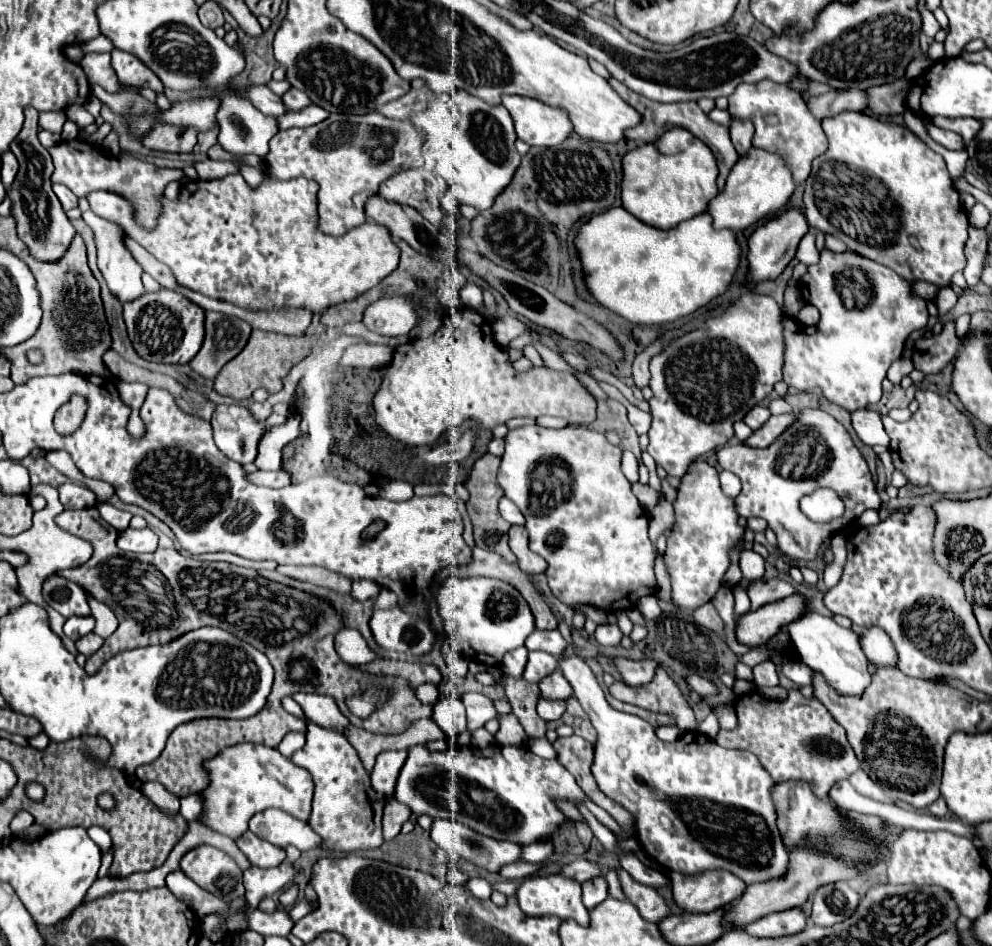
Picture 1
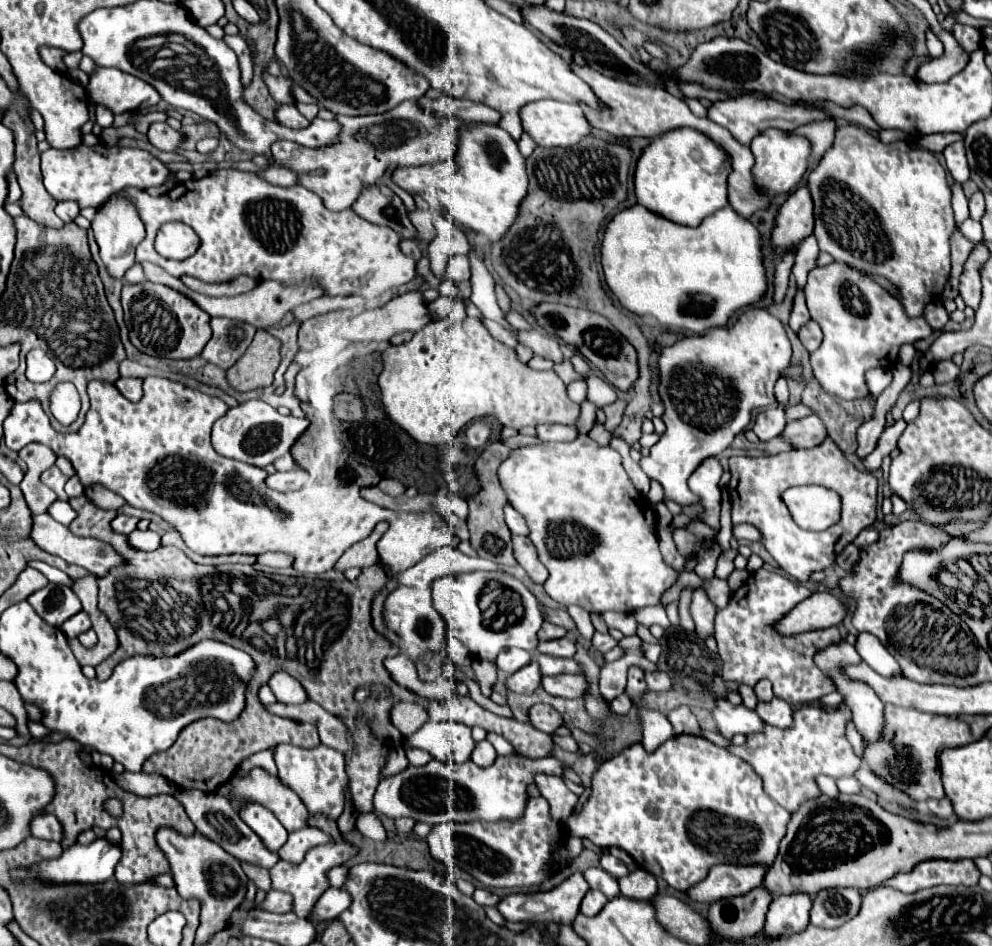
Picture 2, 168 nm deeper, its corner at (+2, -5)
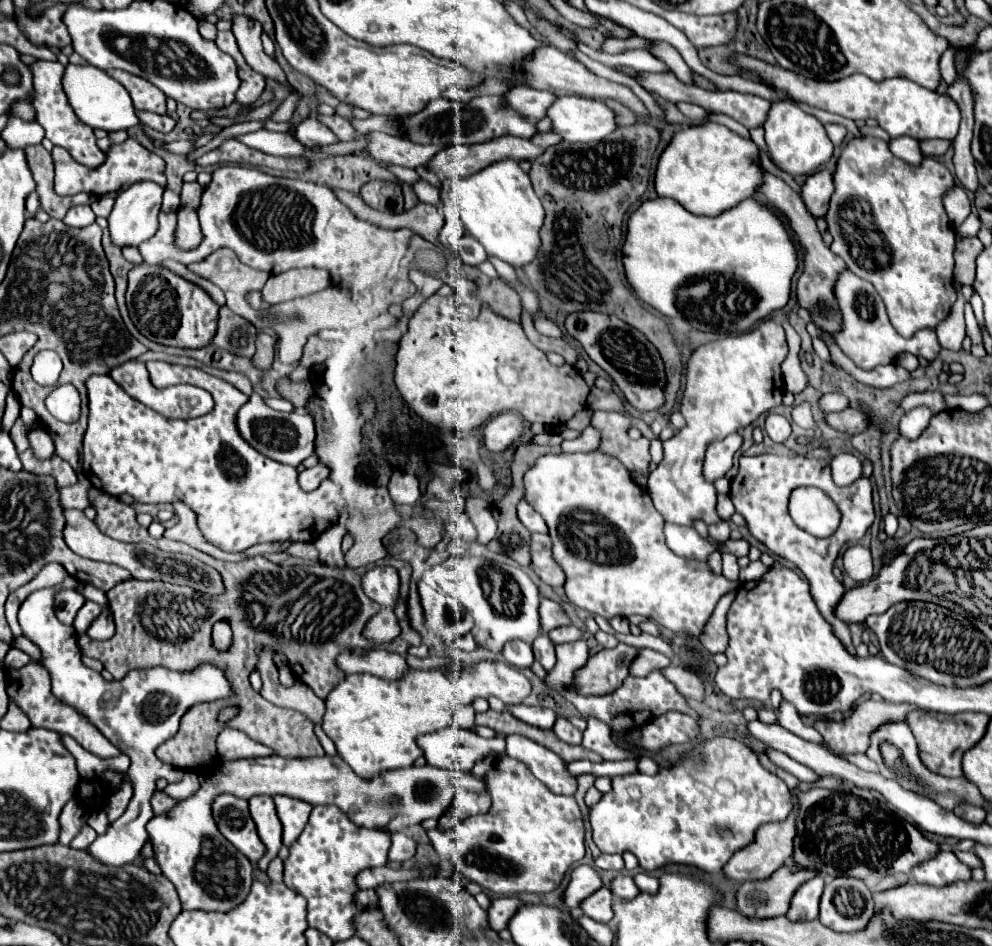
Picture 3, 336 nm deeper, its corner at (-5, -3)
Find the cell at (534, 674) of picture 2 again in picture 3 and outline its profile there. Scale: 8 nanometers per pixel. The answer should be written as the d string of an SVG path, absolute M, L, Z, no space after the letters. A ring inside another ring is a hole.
M480 662L474 668L454 666L446 670L412 670L398 682L368 674L348 674L326 698L322 728L336 744L344 762L364 780L386 770L412 766L422 750L416 744L420 734L446 728L452 708L472 704L476 696L498 696L504 704L520 704L532 690L530 680L506 662Z

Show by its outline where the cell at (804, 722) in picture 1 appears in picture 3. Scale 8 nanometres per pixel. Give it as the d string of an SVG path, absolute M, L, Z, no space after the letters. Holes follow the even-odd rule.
M858 700L856 708L852 708L850 716L846 716L840 722L828 720L828 718L820 718L814 722L814 728L822 734L822 746L832 752L838 758L844 758L848 754L856 754L856 752L866 752L868 748L868 736L884 722L892 722L892 720L906 720L906 714L912 710L912 706L908 704L886 704L886 702L874 702L874 700Z

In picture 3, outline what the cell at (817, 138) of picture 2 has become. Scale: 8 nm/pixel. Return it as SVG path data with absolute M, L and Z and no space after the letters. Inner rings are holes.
M824 124L824 128L826 128L828 138L832 140L832 144L834 144L834 146L842 146L848 130L846 130L842 124Z

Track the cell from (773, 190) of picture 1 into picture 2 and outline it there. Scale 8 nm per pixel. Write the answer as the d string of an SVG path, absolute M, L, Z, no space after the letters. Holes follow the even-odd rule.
M769 128L751 140L751 150L755 154L755 166L753 166L755 182L765 194L777 196L793 190L803 178L807 170L807 158L811 156L811 142L799 134L787 134L783 130Z

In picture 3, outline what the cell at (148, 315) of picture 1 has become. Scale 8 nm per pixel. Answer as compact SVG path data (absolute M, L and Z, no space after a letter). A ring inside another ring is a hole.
M134 266L128 272L126 304L136 328L152 342L174 348L204 348L216 334L220 306L196 284L172 274L160 266Z

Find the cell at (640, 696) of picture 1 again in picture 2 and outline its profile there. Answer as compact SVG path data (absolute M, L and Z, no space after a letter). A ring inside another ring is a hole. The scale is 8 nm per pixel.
M621 694L621 696L617 696L615 700L611 700L611 710L615 712L615 714L621 714L621 716L625 716L625 714L629 714L629 710L631 710L631 700L625 696L625 694Z

